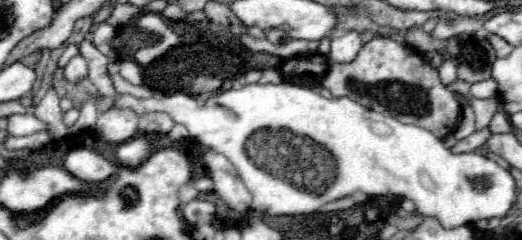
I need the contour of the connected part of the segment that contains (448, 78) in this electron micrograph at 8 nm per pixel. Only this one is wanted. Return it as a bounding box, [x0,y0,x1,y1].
[438,60,456,84]

